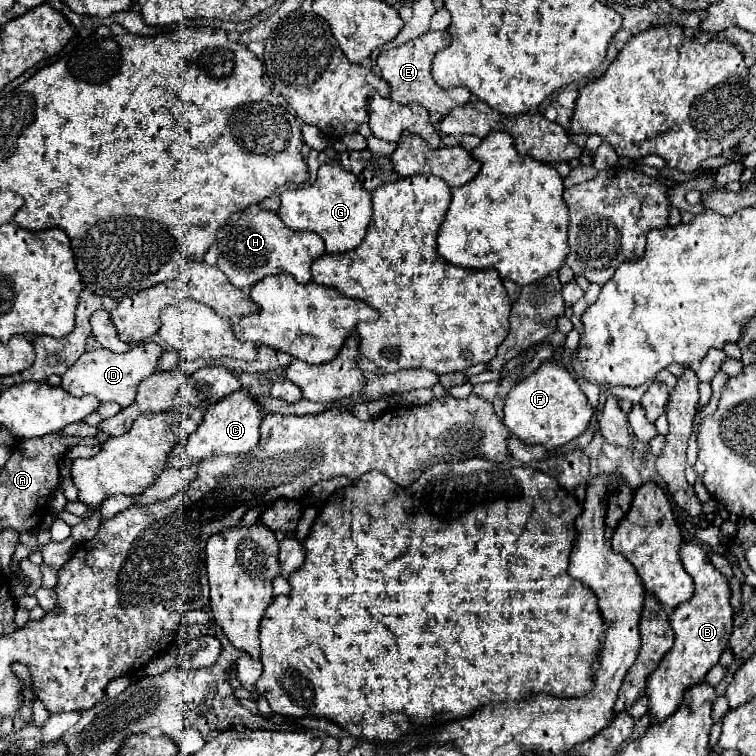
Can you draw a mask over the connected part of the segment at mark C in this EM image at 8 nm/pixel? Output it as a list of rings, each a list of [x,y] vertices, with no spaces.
[[[246,388],[232,392],[232,396],[224,396],[224,400],[220,400],[206,412],[204,422],[198,426],[196,432],[188,436],[188,442],[184,444],[184,456],[190,462],[198,464],[204,458],[218,456],[218,454],[250,452],[260,440],[262,418],[264,418],[264,410],[260,408],[260,402],[256,400],[256,396],[252,396]]]

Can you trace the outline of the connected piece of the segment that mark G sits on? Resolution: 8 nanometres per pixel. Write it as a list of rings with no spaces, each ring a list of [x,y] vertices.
[[[324,164],[318,170],[318,180],[310,186],[298,188],[298,190],[286,190],[280,194],[282,206],[278,210],[278,216],[282,222],[296,232],[310,230],[318,234],[328,254],[340,254],[356,248],[364,236],[366,228],[370,224],[370,194],[362,188],[360,180],[352,176],[352,172],[340,168],[338,164]]]

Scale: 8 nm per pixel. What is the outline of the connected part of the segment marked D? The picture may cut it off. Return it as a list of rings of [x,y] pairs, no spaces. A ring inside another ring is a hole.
[[[156,342],[138,344],[130,352],[124,352],[124,354],[116,354],[106,348],[88,350],[78,358],[74,366],[66,370],[66,374],[62,376],[62,388],[78,398],[92,394],[100,402],[118,402],[122,408],[126,408],[134,402],[138,384],[144,378],[148,378],[152,372],[156,372],[160,354],[162,354],[162,348]]]

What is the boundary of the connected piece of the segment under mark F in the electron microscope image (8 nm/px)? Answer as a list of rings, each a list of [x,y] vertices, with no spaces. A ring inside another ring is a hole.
[[[556,360],[542,362],[534,374],[520,380],[510,390],[504,404],[504,424],[512,436],[520,438],[526,444],[542,444],[548,450],[554,450],[578,438],[588,428],[592,416],[594,410],[586,394],[580,390],[576,378]]]

